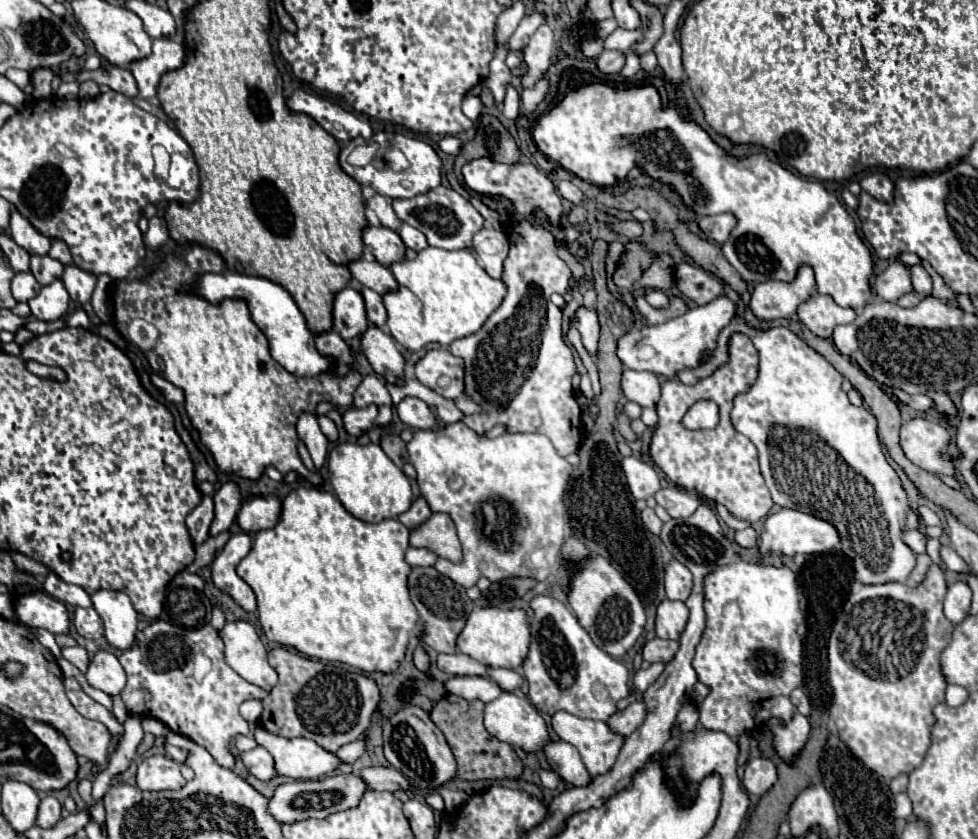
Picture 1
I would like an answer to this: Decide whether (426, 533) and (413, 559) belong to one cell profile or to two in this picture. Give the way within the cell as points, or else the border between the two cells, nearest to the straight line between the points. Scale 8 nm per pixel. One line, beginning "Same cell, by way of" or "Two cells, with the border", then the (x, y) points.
Two cells, with the border (411, 546), (430, 549), (430, 551), (434, 551), (434, 553), (436, 553), (440, 560)

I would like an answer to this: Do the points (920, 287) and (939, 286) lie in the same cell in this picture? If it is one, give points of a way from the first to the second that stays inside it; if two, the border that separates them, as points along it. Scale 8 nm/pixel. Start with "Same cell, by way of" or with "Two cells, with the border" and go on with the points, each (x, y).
Two cells, with the border (920, 264), (928, 271), (929, 275), (931, 275), (932, 277), (933, 289), (931, 295)

